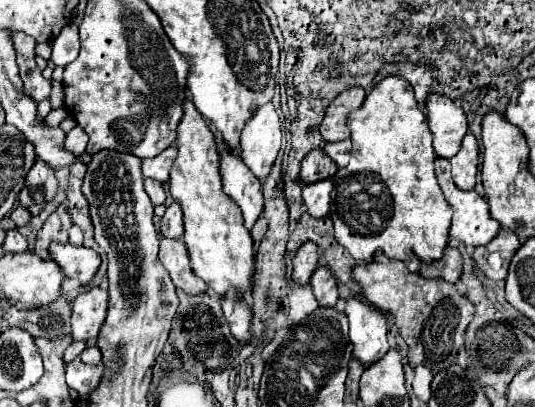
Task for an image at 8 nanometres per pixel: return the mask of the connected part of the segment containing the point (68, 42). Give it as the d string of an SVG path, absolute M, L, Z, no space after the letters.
M75 23L65 25L65 29L61 29L59 37L53 41L53 55L51 61L59 67L69 65L79 53L79 29Z

